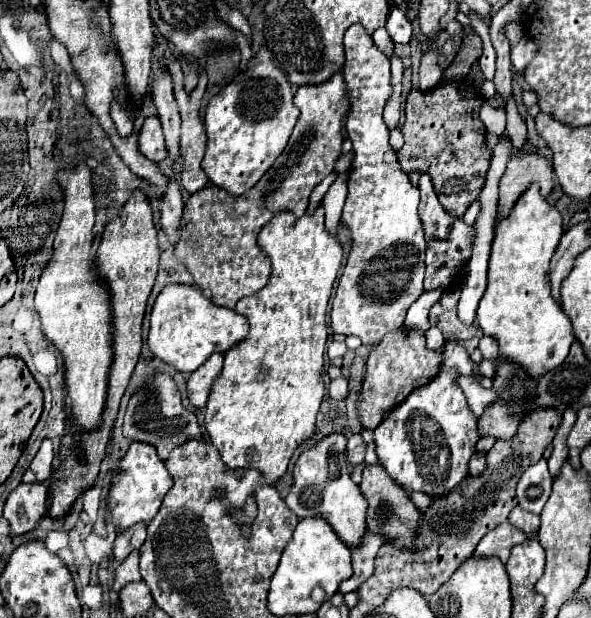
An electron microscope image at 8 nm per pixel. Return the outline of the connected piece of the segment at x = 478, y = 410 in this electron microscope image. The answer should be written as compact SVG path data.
M463 375L459 379L459 385L461 385L461 389L463 389L463 393L471 405L471 411L477 417L481 417L495 401L499 401L499 393L481 387L479 381L475 379L475 375Z

